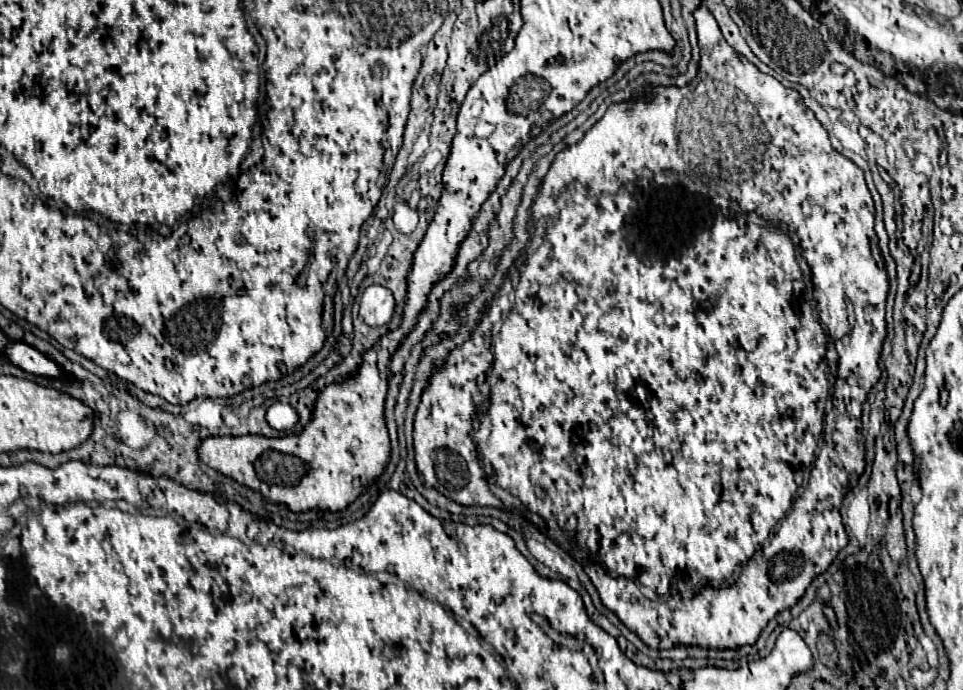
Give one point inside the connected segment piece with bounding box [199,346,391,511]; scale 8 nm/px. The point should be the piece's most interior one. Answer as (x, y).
(345, 447)

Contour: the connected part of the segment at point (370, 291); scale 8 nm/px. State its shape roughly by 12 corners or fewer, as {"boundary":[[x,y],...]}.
{"boundary":[[367,287],[359,315],[367,325],[385,325],[393,315],[393,295]]}

